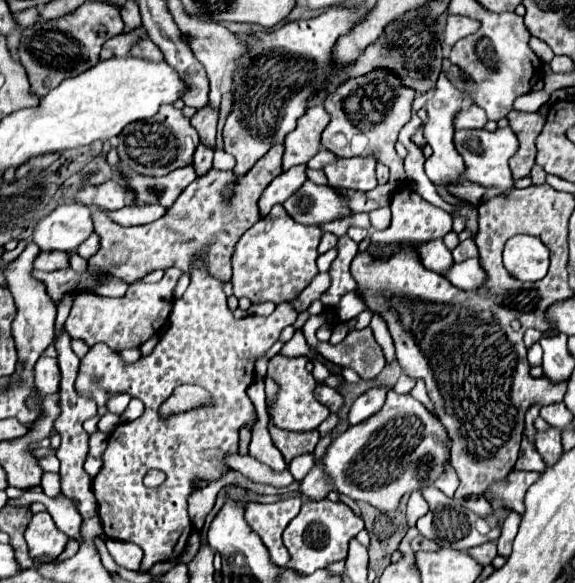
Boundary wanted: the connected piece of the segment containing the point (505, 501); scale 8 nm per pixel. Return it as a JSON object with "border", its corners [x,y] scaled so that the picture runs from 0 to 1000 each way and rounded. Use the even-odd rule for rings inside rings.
{"border":[[[892,804],[882,818],[854,828],[843,839],[843,856],[854,863],[857,877],[892,877],[892,880],[910,880],[910,852],[913,842],[937,822],[937,811],[927,808],[903,808]]]}

